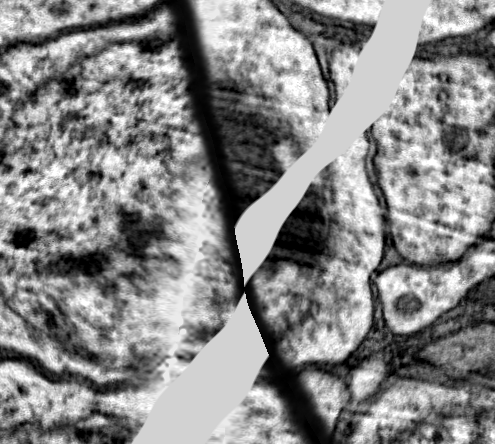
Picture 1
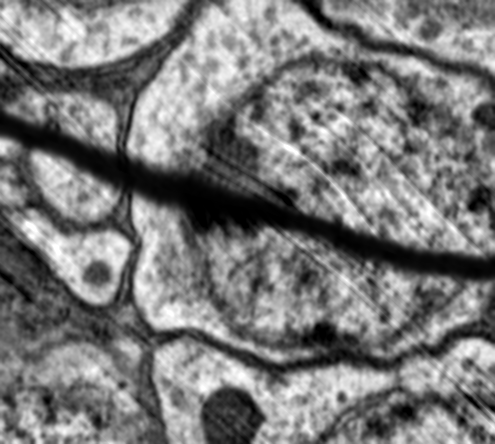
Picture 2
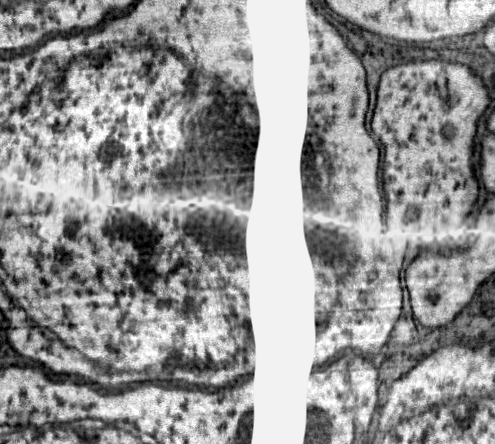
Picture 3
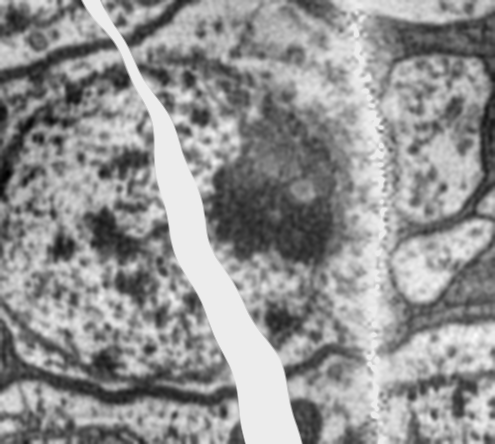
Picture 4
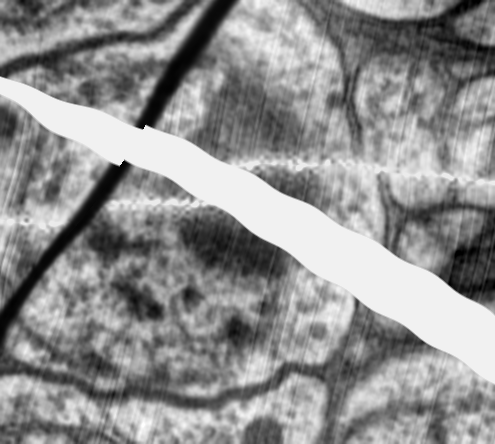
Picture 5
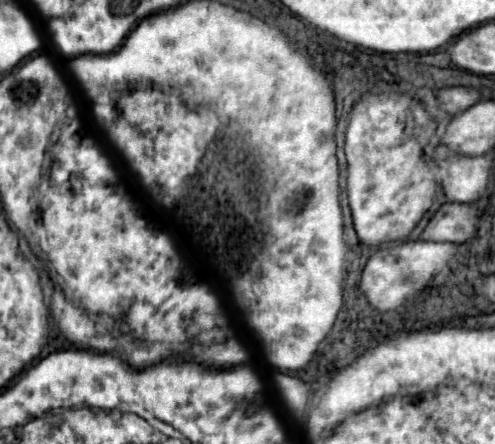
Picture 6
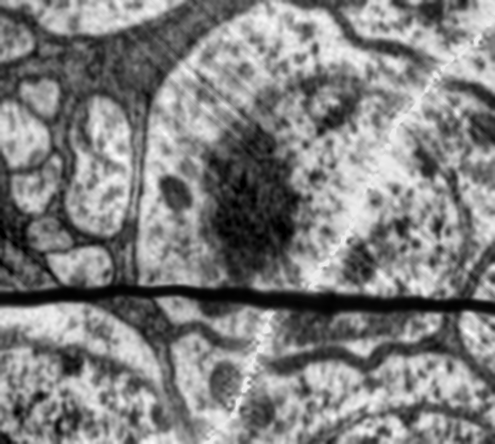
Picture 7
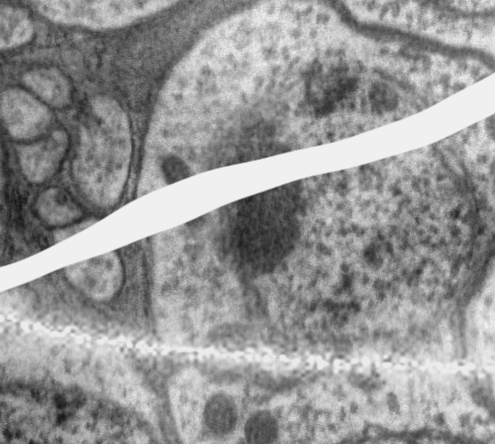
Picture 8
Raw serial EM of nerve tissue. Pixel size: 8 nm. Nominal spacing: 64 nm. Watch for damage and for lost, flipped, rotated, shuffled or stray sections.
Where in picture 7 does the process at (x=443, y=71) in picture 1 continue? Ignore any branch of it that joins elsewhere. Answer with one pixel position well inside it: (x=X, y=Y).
(x=96, y=198)

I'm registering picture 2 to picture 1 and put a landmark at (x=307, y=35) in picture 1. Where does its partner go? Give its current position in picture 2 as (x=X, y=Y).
(x=140, y=82)

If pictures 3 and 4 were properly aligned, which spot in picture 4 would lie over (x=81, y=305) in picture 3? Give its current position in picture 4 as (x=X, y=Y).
(x=74, y=319)

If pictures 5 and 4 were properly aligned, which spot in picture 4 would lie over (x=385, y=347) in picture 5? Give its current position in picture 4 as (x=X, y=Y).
(x=411, y=313)

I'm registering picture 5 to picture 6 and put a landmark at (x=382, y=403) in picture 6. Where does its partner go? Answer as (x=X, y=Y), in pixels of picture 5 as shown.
(x=390, y=407)

